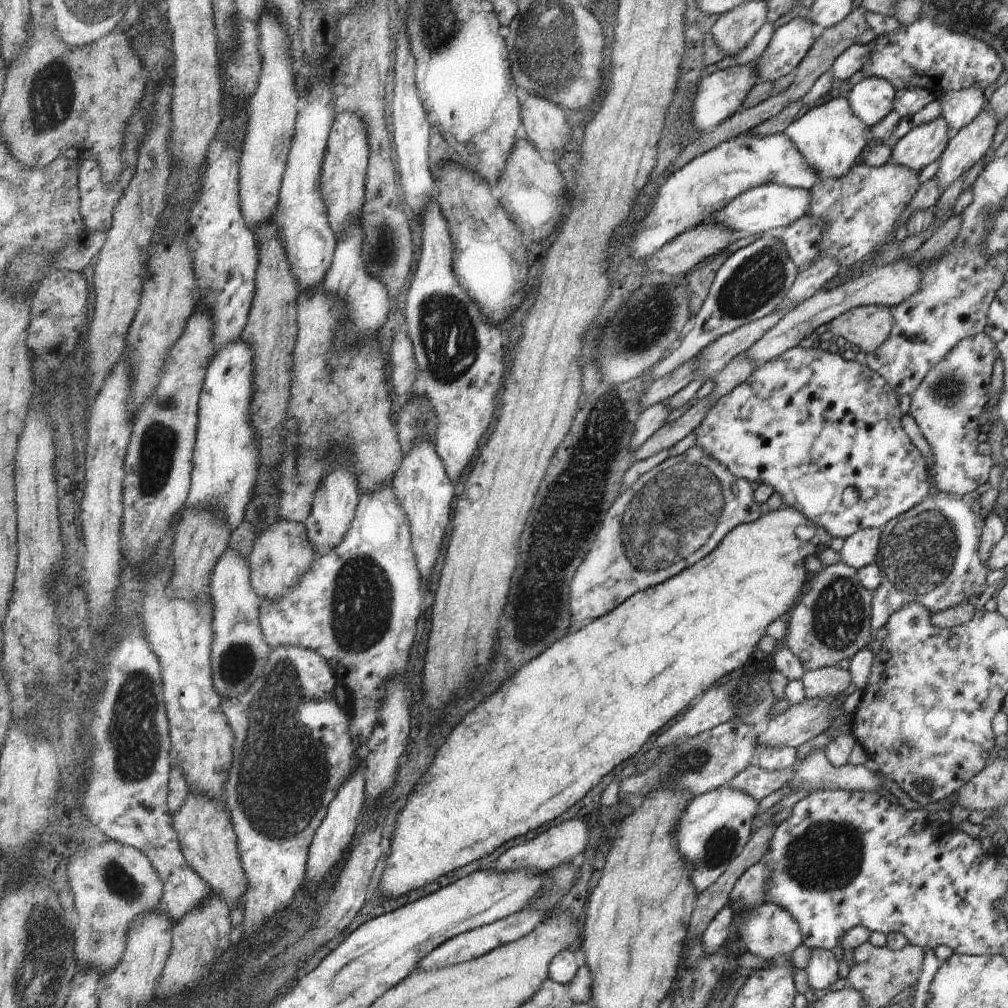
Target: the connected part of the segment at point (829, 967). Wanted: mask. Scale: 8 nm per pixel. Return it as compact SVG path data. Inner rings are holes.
M810 948L809 962L804 968L810 990L829 988L839 976L837 974L837 959L827 949Z

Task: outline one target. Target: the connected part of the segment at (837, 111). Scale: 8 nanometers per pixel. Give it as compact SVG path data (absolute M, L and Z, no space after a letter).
M845 96L832 98L824 104L810 107L799 119L794 120L783 136L797 148L805 164L819 176L819 179L837 178L845 174L860 156L867 142L867 128L851 112Z

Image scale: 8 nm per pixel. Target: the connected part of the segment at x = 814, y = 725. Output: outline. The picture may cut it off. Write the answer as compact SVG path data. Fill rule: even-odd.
M825 696L825 698L803 698L797 704L790 705L790 707L775 716L775 718L768 719L767 728L765 732L757 735L758 748L765 746L765 748L773 748L773 746L789 746L794 749L815 738L825 730L828 730L833 720L841 714L845 714L843 709L843 702L838 701L835 696Z

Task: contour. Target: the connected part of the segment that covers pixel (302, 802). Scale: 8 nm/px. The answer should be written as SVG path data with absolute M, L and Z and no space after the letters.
M285 644L271 649L262 678L243 696L223 698L222 710L235 732L233 762L229 770L229 782L225 786L225 800L232 814L241 864L249 882L244 902L245 934L257 928L263 932L267 916L273 916L279 910L282 913L283 908L293 908L299 896L297 892L303 890L301 886L307 874L309 849L317 829L327 818L327 810L337 798L341 786L345 786L349 776L353 776L355 768L361 764L350 734L349 714L336 697L338 681L329 662L320 654L311 649Z

